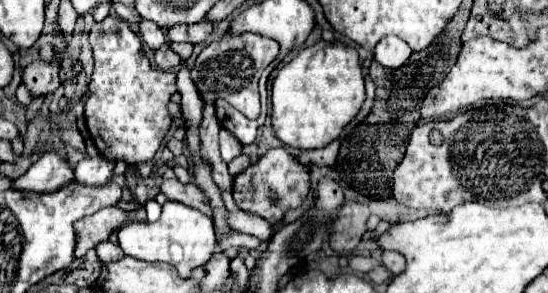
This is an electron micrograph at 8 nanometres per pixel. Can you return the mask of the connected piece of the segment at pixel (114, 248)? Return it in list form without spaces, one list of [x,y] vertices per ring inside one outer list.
[[[104,241],[104,243],[98,243],[96,245],[96,253],[98,253],[98,259],[102,263],[108,263],[108,261],[118,261],[124,257],[124,251],[120,249],[120,245],[114,245],[110,241]]]

